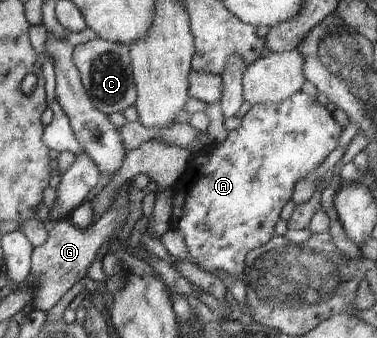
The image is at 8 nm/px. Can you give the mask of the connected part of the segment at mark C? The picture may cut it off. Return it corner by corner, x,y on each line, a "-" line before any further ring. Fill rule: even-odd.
94,39
75,43
73,61
79,70
82,84
93,105
104,114
122,112
137,102
137,90
133,79
129,46
127,44

